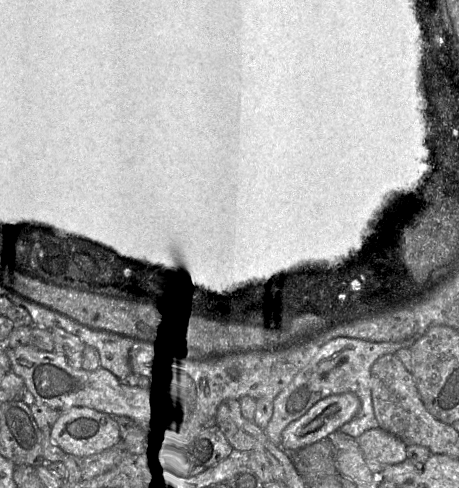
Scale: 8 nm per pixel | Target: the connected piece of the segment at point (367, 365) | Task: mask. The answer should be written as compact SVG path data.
M413 337L400 342L337 338L321 347L309 364L273 400L273 415L265 429L269 440L280 446L282 432L286 427L301 418L320 400L342 393L355 394L360 400L360 409L353 419L341 426L340 432L358 438L370 429L380 428L372 405L371 367L380 357L395 354L400 349L410 348L414 343Z

